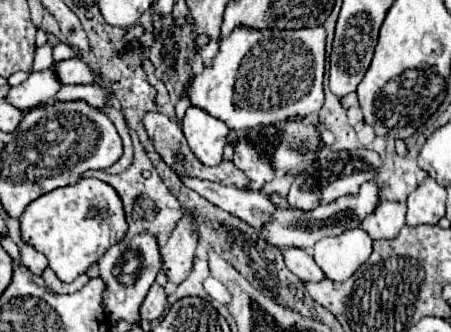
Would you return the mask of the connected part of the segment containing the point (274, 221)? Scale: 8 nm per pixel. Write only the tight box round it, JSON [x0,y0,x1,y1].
[257,181,381,249]

